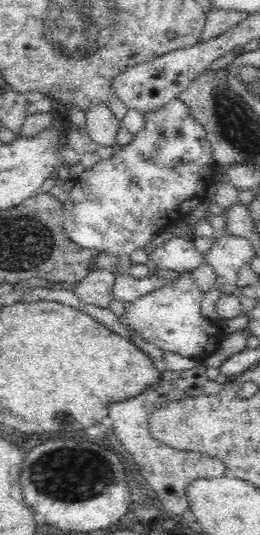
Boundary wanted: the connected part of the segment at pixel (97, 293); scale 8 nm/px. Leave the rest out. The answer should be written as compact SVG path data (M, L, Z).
M111 269L90 271L85 279L71 282L68 289L77 295L85 304L93 304L103 309L109 307L109 300L113 295L114 283L117 277Z

